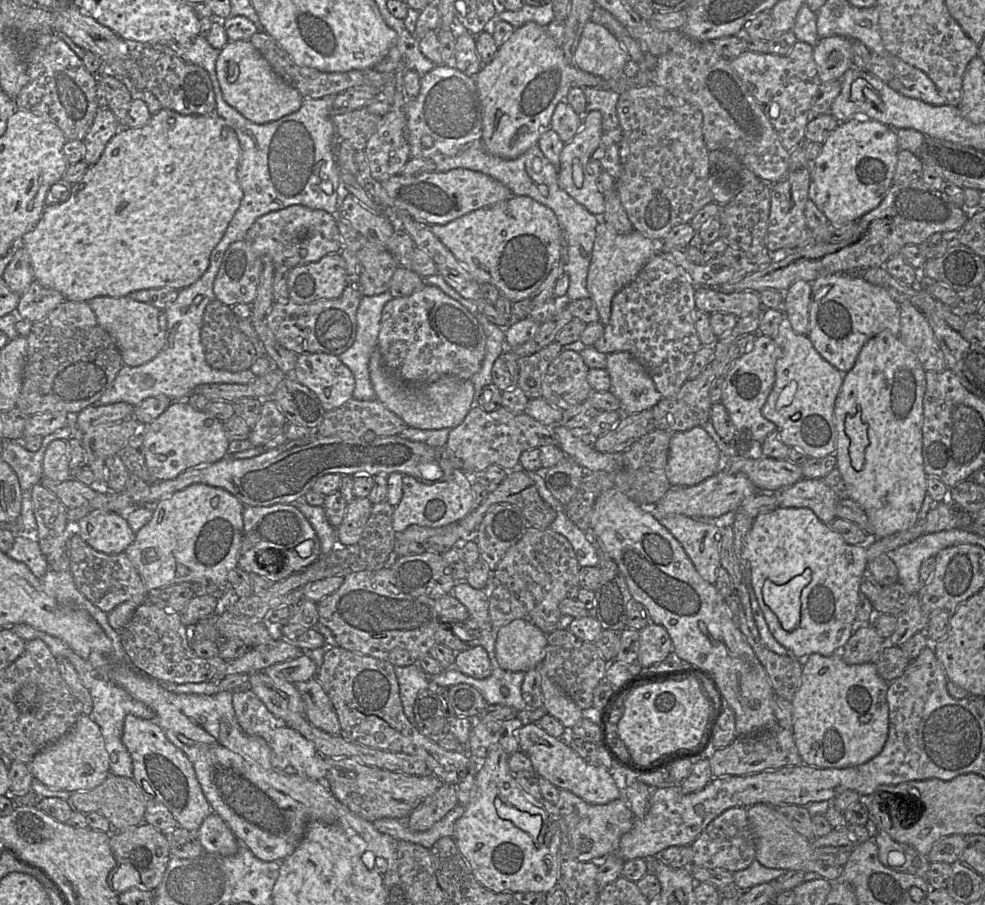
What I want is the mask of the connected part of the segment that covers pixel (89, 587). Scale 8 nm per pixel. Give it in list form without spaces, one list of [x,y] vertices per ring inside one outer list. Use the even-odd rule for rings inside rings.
[[[69,532],[68,548],[70,558],[70,572],[73,576],[77,589],[96,607],[110,612],[117,605],[132,601],[141,605],[146,601],[148,591],[141,577],[132,565],[127,555],[106,554],[96,551],[89,546],[76,532]]]

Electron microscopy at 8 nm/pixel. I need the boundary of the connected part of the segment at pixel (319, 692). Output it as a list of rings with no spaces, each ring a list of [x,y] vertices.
[[[316,677],[294,684],[304,703],[304,715],[315,727],[340,735],[341,726],[334,706]]]

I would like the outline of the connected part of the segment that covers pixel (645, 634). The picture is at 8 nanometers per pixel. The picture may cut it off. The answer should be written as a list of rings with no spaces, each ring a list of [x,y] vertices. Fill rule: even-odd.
[[[649,623],[639,630],[640,647],[637,660],[642,669],[663,661],[673,651],[673,644],[666,629]]]

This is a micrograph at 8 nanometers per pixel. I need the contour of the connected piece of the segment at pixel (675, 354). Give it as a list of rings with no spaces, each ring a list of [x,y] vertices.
[[[658,252],[636,278],[614,296],[610,321],[593,348],[606,355],[614,352],[632,354],[648,372],[662,398],[674,396],[688,380],[694,357],[702,346],[693,320],[696,311],[695,289],[686,271],[671,258]]]

